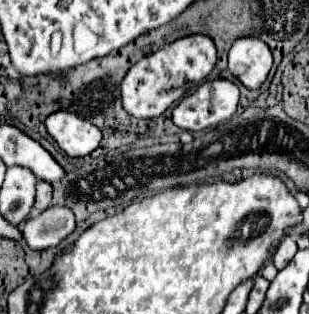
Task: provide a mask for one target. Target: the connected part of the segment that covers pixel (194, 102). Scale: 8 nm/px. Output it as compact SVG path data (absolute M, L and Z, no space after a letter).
M229 80L201 84L173 108L173 122L187 132L205 130L231 118L239 104L239 88Z

